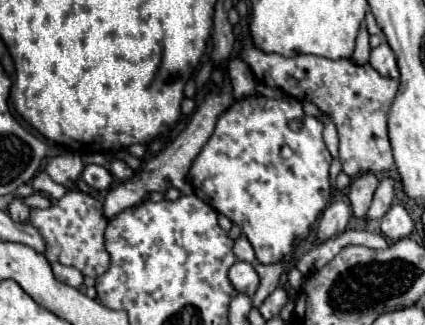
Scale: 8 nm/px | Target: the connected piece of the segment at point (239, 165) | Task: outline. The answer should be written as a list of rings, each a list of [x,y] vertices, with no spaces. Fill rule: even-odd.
[[[250,95],[234,101],[218,119],[216,129],[198,157],[192,161],[188,177],[194,193],[212,205],[218,213],[226,215],[232,223],[240,225],[250,239],[256,257],[262,265],[278,263],[296,251],[296,241],[304,241],[312,225],[318,221],[322,209],[330,201],[328,169],[332,157],[322,141],[322,121],[304,113],[304,107],[296,99],[270,99],[262,95]],[[302,119],[302,127],[292,131],[288,123]]]

